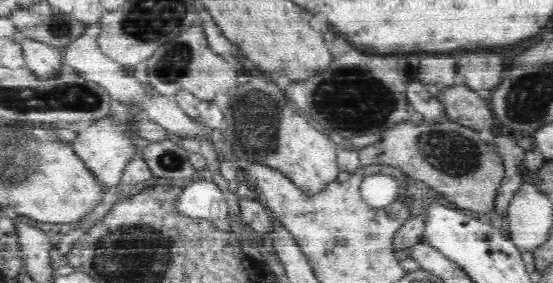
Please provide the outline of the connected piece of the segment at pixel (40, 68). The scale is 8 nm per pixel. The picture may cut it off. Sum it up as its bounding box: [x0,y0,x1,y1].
[22,38,61,81]

